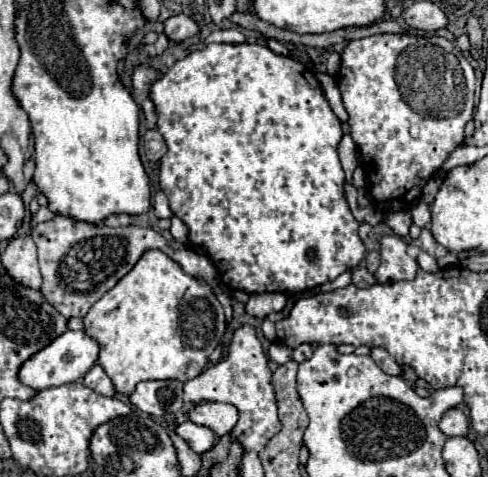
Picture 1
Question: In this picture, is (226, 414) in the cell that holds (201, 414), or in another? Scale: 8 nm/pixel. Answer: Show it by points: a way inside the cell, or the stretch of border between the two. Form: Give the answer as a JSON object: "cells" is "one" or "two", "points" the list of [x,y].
{"cells":"one","points":[[214,418]]}

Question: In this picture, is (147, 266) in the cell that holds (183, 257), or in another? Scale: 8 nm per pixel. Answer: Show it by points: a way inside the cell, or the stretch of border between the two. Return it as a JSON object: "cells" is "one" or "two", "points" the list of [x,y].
{"cells":"two","points":[[122,278],[134,268],[134,265],[138,263],[140,257],[146,251],[160,250],[170,257],[172,261],[178,263],[184,273],[200,280]]}

